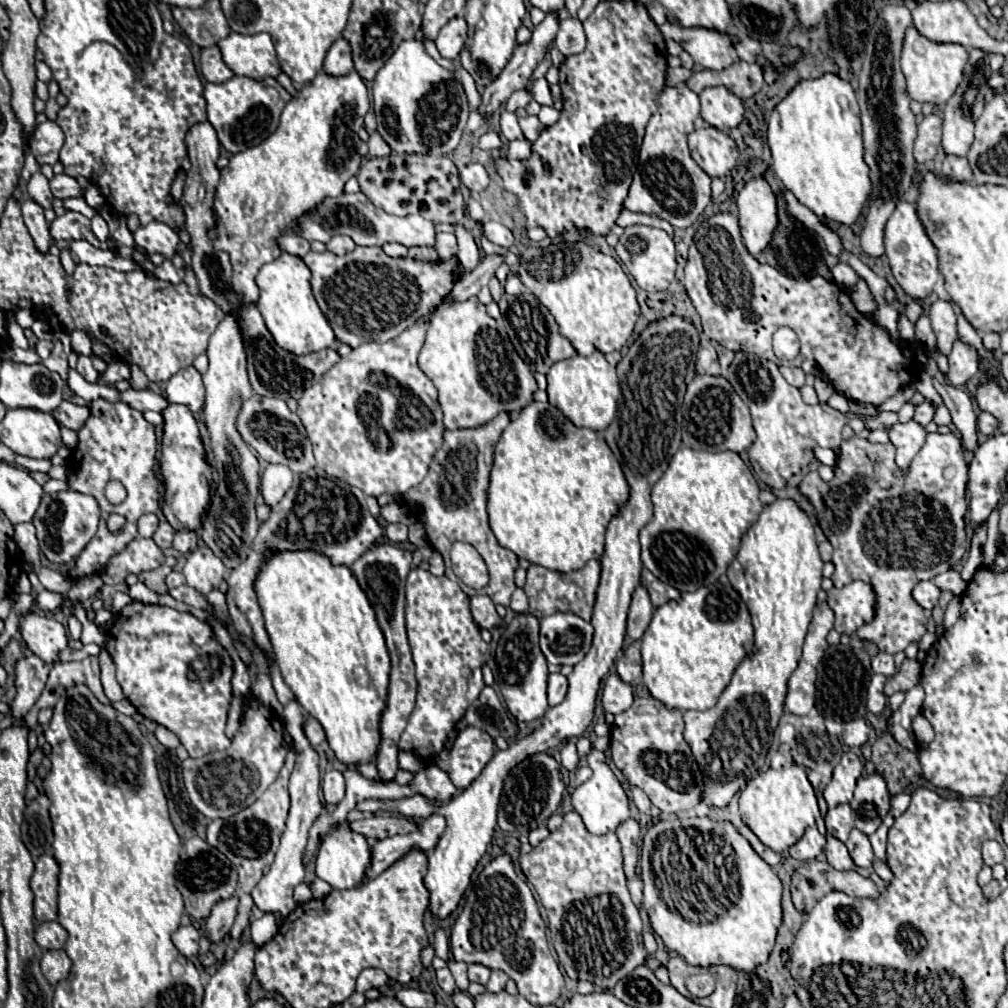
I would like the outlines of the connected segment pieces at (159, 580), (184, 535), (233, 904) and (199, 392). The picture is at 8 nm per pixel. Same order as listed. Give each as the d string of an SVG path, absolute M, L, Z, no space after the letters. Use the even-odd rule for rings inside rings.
M160 565L158 569L152 569L152 571L144 571L144 573L138 574L138 579L146 583L146 587L150 587L152 591L156 591L156 593L162 595L162 593L168 593L165 579L170 571L172 571L172 569L170 569L168 565Z
M178 531L178 533L174 535L172 547L174 547L176 551L180 551L182 555L186 555L186 553L190 553L190 551L194 549L194 543L196 543L194 531Z
M236 897L224 899L222 903L216 903L212 907L212 911L204 923L204 935L210 943L220 943L230 933L234 917L236 917L236 907L238 907Z
M194 367L180 369L166 383L166 399L168 403L182 403L192 413L198 413L204 405L204 385L202 377Z

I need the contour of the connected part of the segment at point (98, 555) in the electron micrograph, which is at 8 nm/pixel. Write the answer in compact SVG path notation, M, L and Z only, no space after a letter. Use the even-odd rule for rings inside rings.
M104 399L92 401L90 405L90 417L84 423L84 427L78 431L78 447L76 455L80 455L78 465L74 471L68 471L68 485L70 489L78 493L92 495L100 505L100 525L96 537L84 547L82 555L76 559L76 567L72 575L92 575L100 573L106 561L122 551L130 539L136 537L136 521L144 513L152 513L160 507L160 495L158 495L158 479L154 475L154 461L156 461L156 433L154 425L150 425L140 411L124 405L124 403L108 403ZM110 479L118 479L128 495L120 505L110 505L104 499L104 487ZM110 513L118 513L126 517L126 525L122 533L112 535L106 529L106 519ZM100 565L100 567L98 567Z

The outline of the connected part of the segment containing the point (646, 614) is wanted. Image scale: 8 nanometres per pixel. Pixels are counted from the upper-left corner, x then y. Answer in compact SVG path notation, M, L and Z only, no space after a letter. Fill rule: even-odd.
M640 585L634 595L632 595L632 603L630 603L630 611L628 611L628 637L632 641L638 641L642 637L642 633L646 631L650 619L652 619L652 603L648 597L648 591Z

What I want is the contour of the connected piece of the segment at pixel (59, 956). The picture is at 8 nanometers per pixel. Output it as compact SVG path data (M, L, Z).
M62 949L60 951L46 951L40 961L40 967L42 967L42 973L48 979L48 983L52 987L56 987L62 979L68 977L72 961L68 959L66 951L62 951Z

